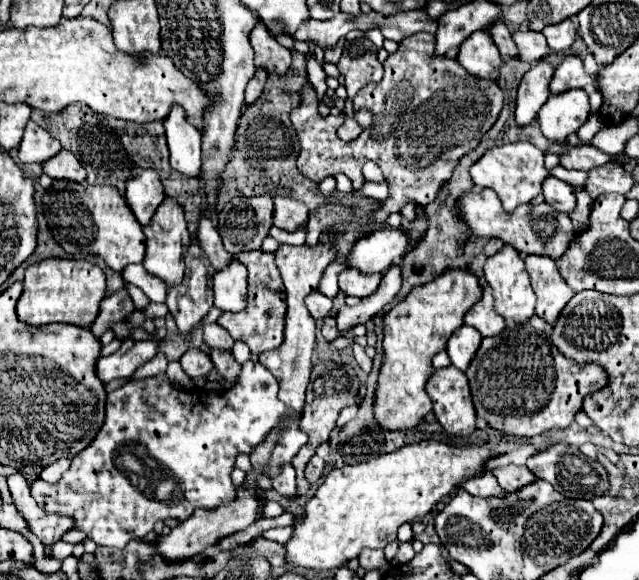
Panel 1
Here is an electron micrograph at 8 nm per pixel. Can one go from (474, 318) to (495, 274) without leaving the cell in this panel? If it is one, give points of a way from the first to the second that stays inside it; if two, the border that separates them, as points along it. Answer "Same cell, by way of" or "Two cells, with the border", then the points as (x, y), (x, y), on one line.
Two cells, with the border (488, 285), (491, 288), (491, 291), (494, 295), (494, 306), (496, 312), (500, 316), (502, 316), (502, 318), (505, 318), (505, 321), (509, 323)

